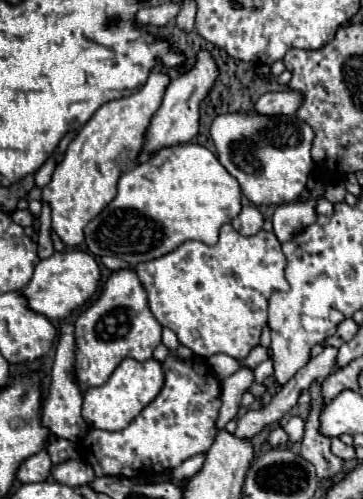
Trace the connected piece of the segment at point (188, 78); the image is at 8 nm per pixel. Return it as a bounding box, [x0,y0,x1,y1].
[139,49,219,161]

